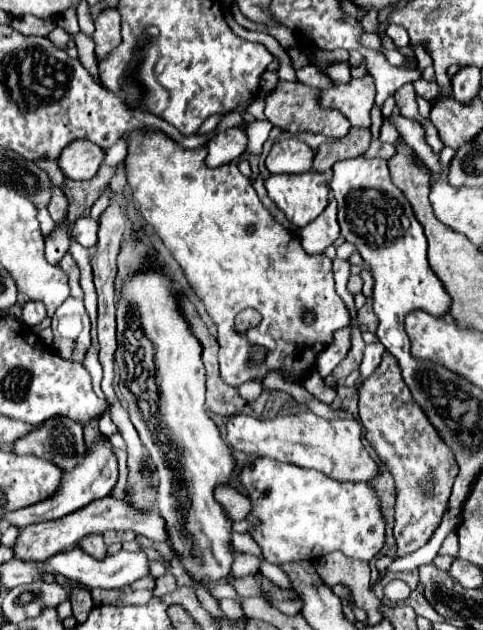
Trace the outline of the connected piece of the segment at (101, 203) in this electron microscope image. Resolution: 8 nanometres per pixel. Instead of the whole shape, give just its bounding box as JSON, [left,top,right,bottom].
[91,191,111,221]

